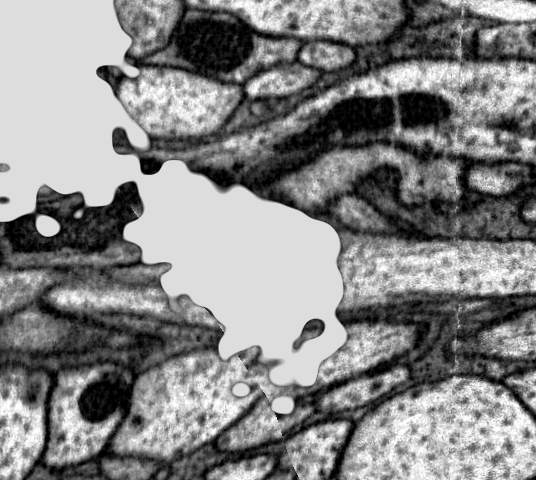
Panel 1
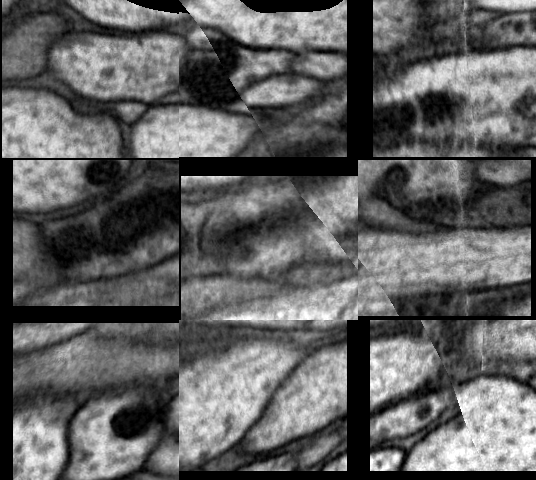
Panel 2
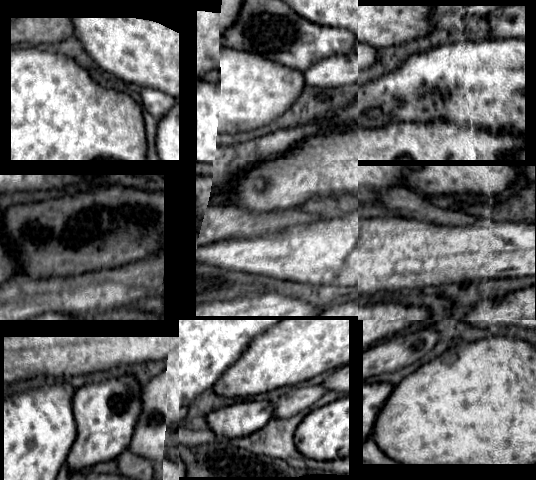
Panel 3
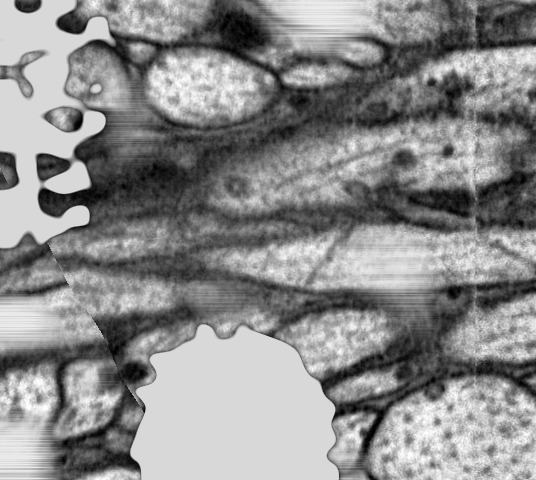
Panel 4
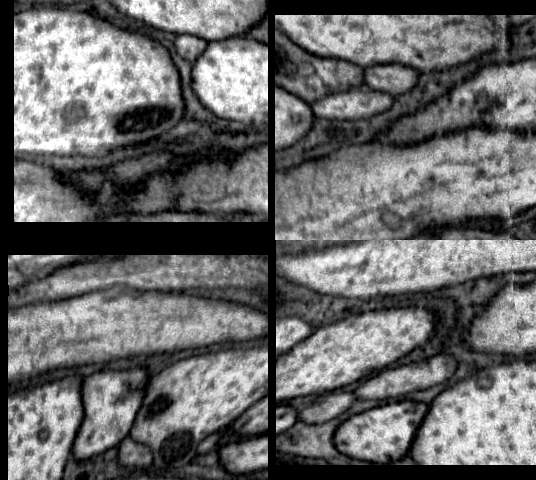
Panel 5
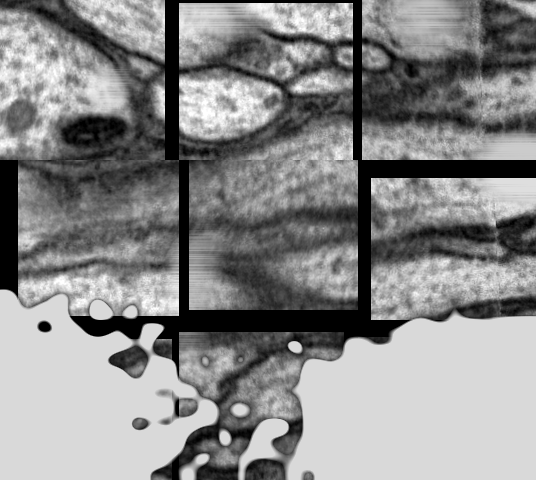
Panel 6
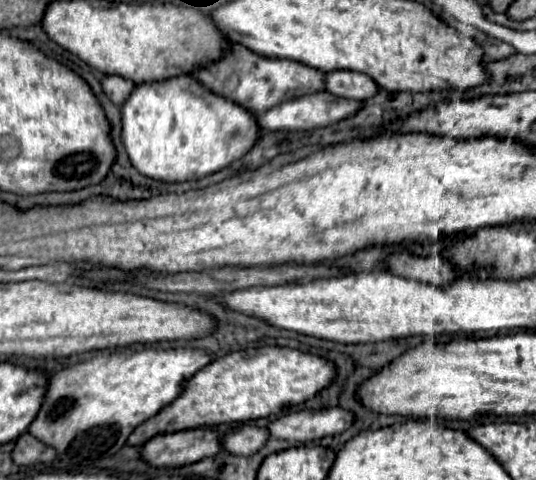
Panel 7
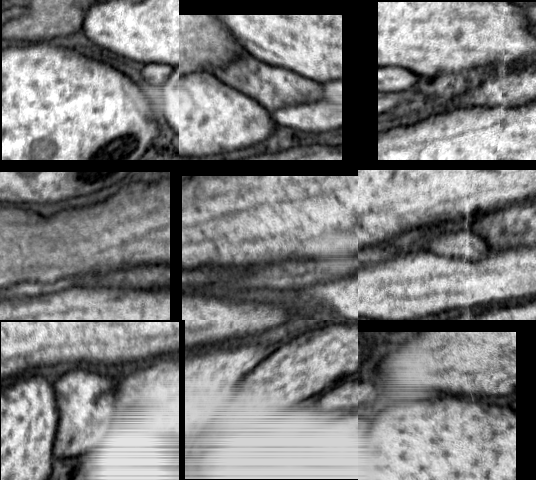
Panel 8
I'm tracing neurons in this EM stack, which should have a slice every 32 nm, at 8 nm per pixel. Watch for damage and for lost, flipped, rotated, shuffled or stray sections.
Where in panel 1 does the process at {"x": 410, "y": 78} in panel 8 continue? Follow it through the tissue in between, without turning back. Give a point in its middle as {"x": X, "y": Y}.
{"x": 327, "y": 56}

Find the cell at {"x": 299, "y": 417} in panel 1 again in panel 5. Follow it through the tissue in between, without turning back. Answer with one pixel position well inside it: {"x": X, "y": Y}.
{"x": 319, "y": 412}

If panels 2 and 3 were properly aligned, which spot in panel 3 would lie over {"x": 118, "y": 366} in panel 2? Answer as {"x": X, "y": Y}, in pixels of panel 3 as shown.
{"x": 99, "y": 350}

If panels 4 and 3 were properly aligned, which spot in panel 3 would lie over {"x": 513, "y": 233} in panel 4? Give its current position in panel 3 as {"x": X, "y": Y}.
{"x": 527, "y": 232}

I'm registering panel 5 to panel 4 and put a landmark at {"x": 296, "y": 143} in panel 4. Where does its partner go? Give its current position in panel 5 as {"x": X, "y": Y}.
{"x": 330, "y": 173}

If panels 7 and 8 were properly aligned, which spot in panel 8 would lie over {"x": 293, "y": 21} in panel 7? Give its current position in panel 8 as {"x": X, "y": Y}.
{"x": 285, "y": 33}

